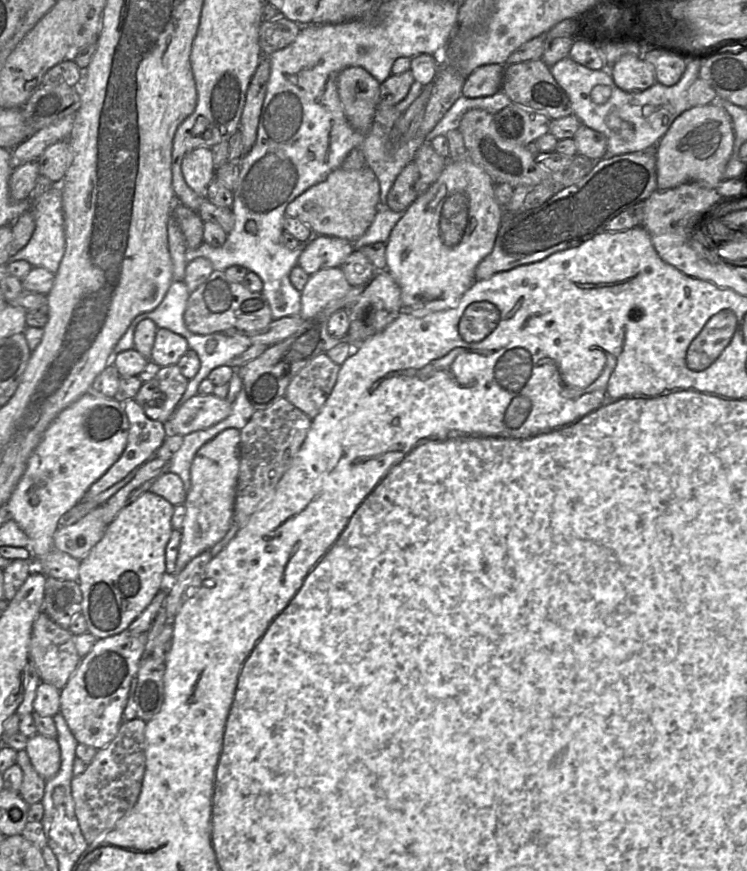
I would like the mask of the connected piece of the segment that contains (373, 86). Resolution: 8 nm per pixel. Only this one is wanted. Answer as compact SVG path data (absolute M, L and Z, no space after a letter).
M348 67L337 77L337 90L350 125L366 135L372 128L380 83L362 67Z

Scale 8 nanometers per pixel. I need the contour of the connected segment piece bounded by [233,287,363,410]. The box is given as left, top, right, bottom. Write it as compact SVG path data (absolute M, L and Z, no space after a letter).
M352 287L345 296L331 301L314 317L304 320L303 325L293 335L268 346L260 356L239 368L233 368L240 376L248 400L255 410L266 409L285 397L290 381L313 358L342 342L348 342L347 334L342 338L333 338L329 335L328 321L332 314L352 305L360 297L362 290L363 287Z

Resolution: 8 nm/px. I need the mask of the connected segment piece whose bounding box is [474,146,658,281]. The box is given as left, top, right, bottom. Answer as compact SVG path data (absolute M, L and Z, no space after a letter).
M656 146L654 149L603 157L596 161L588 175L574 185L559 190L541 206L521 213L504 212L491 253L475 269L475 281L581 245L603 233L613 218L645 201L656 190Z

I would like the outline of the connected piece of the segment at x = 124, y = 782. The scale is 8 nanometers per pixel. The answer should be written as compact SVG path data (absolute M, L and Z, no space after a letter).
M135 718L124 720L115 738L105 747L98 749L95 757L86 770L71 781L72 797L75 803L75 813L81 832L89 845L98 845L97 840L106 832L111 831L117 822L121 820L135 805L141 792L142 782L146 768L145 755L145 729L143 719Z

